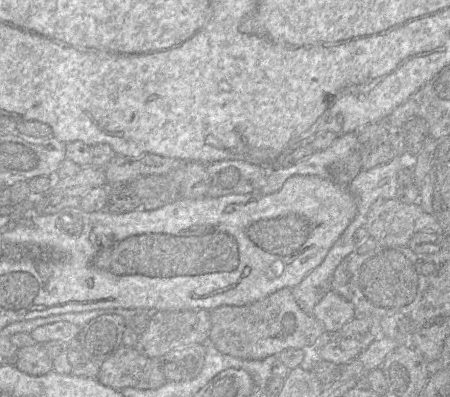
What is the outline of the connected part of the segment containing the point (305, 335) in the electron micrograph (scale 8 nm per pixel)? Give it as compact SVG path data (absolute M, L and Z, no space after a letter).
M291 288L280 289L249 305L221 306L210 312L212 328L209 340L221 352L236 358L262 360L289 349L304 349L317 358L315 347L325 332L321 322L300 308Z

